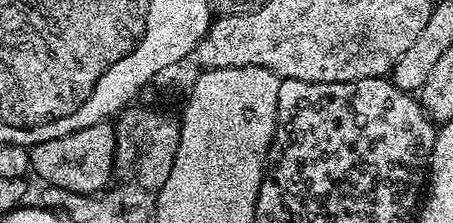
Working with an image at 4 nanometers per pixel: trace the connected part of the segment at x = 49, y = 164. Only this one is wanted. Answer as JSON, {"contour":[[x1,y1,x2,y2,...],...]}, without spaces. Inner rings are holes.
{"contour":[[108,122,91,124,62,138,50,138,50,142,33,144,30,151,31,171,37,172,45,185,64,188,67,192,99,194,109,187,114,176,116,129]]}

